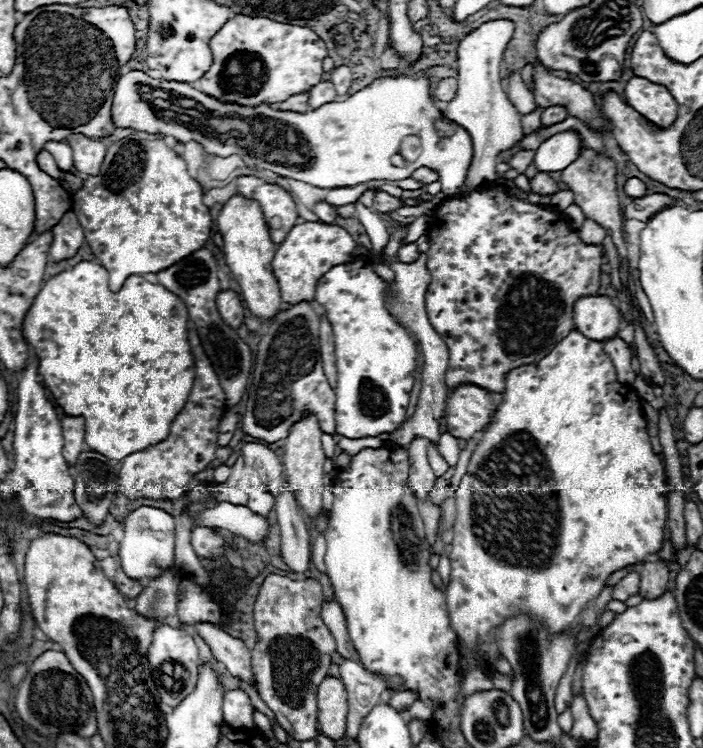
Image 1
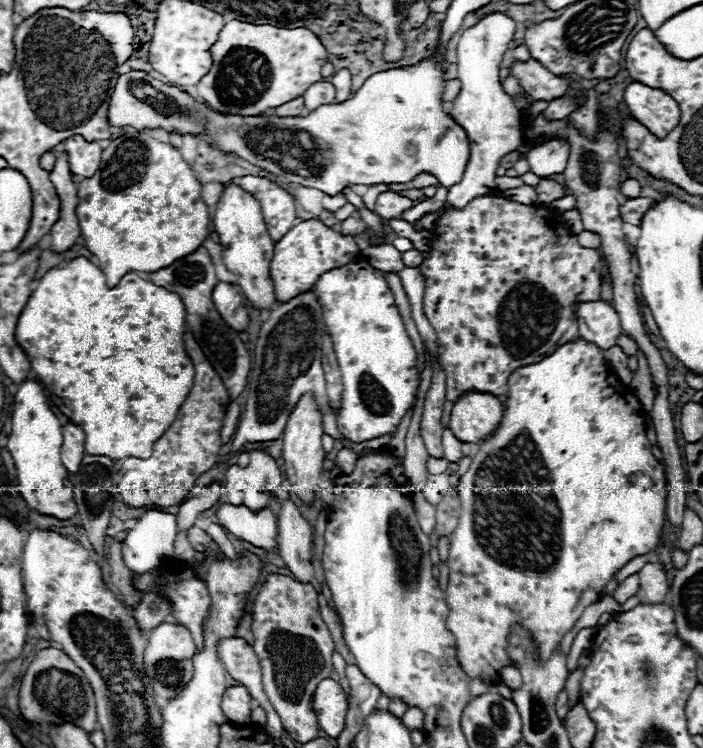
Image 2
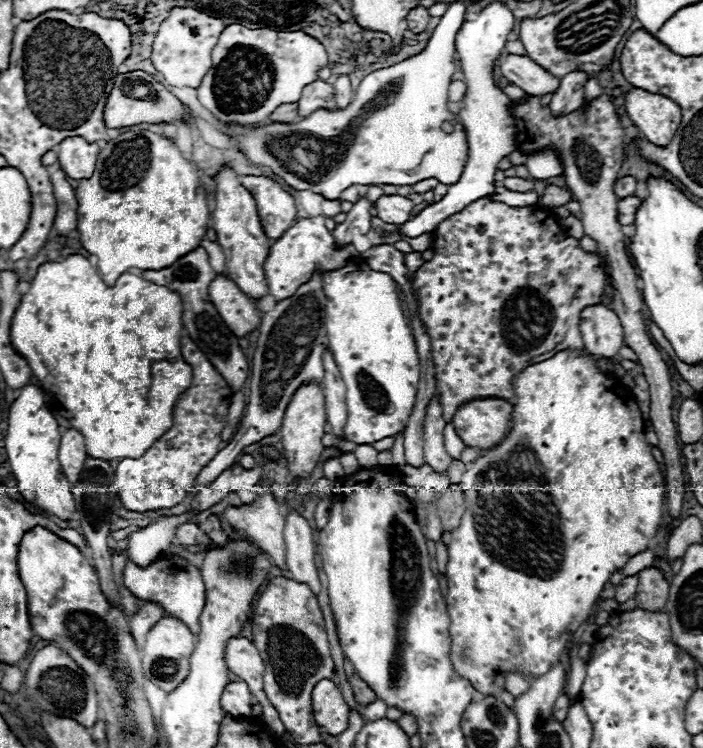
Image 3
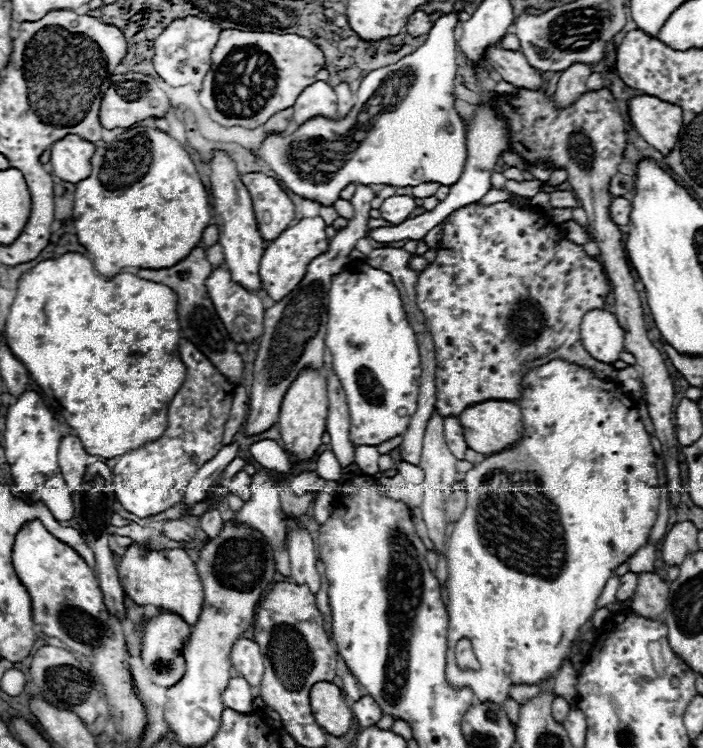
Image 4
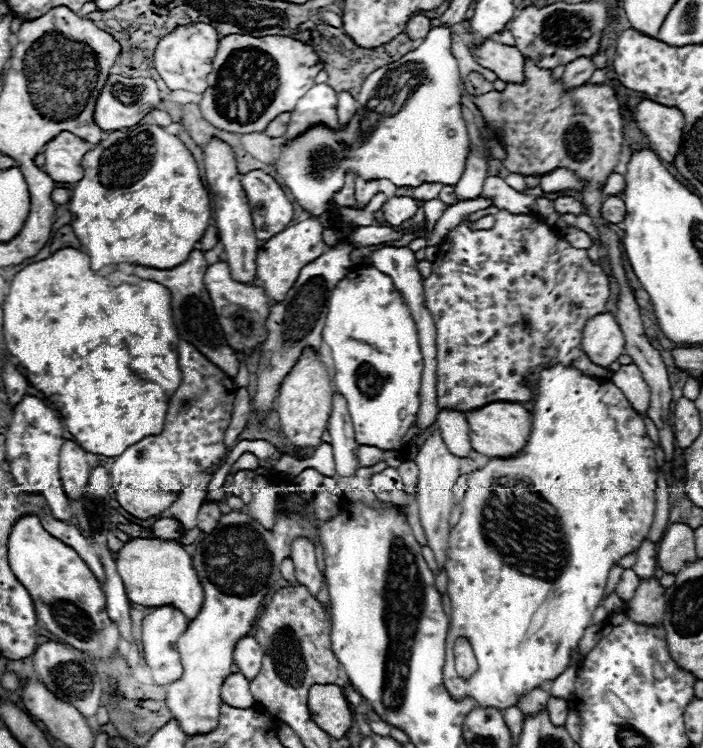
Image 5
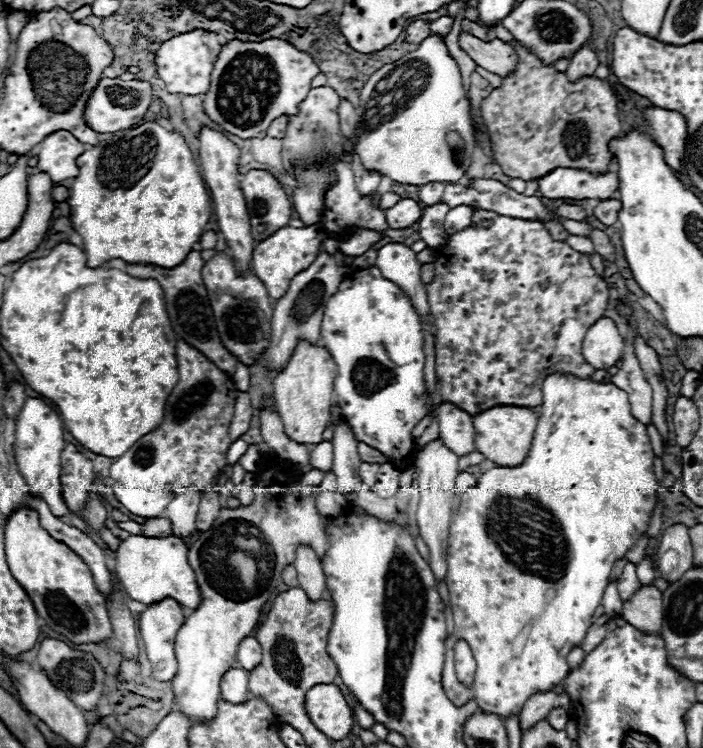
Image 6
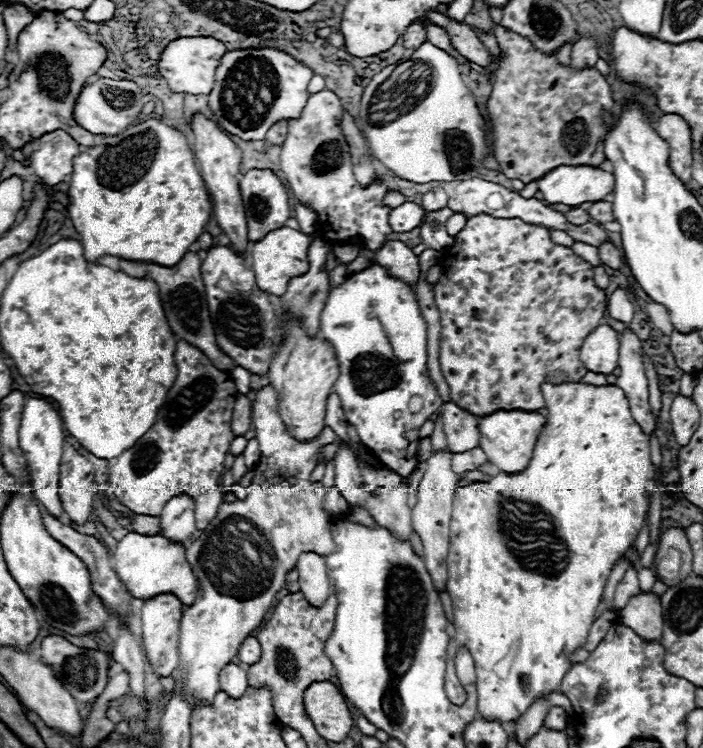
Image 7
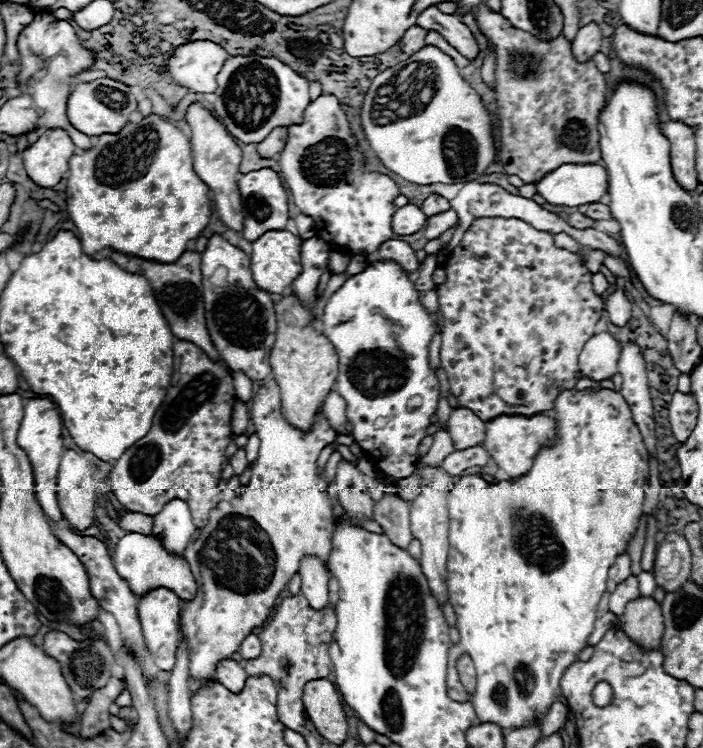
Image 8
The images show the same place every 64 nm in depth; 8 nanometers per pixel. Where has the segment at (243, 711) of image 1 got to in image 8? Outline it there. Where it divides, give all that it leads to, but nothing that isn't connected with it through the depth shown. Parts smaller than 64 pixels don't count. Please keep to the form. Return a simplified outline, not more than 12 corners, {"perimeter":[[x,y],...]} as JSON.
{"perimeter":[[222,660],[216,680],[238,694],[248,674],[236,660]]}

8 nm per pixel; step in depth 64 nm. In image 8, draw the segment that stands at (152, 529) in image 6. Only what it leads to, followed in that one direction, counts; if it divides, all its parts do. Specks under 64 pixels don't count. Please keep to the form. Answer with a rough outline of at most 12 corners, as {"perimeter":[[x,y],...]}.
{"perimeter":[[128,512],[118,526],[128,532],[152,534],[152,516]]}

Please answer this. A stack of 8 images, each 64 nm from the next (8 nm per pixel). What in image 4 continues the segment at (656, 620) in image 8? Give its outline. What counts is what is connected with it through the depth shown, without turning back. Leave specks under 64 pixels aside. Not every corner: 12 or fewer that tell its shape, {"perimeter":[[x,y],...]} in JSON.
{"perimeter":[[642,572],[630,610],[658,618],[668,584],[656,572]]}

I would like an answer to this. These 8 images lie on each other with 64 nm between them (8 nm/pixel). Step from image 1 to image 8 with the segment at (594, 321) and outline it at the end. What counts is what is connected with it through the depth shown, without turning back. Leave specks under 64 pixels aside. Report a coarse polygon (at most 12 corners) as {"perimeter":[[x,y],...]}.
{"perimeter":[[594,334],[578,356],[582,376],[612,378],[620,342]]}

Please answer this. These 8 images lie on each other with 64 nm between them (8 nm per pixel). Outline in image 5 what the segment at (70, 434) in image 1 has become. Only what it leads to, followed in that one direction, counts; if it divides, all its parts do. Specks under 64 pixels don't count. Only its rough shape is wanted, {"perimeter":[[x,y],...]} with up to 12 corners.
{"perimeter":[[74,440],[60,448],[60,480],[70,500],[88,484],[86,452]]}

